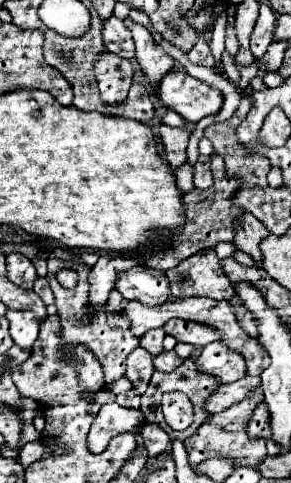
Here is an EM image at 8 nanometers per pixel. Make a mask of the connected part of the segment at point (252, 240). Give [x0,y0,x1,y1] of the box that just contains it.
[234,212,270,268]

